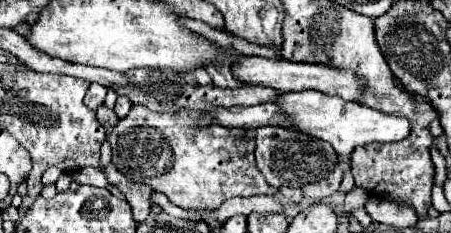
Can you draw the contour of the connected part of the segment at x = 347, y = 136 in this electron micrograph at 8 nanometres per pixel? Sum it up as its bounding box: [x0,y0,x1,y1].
[278,90,412,193]

